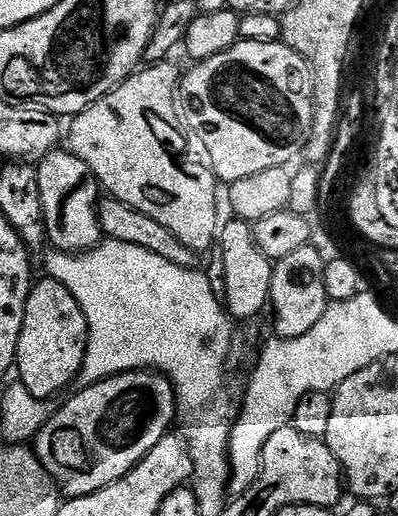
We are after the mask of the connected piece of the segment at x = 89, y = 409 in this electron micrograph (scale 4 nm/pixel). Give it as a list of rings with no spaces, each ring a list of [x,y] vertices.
[[[133,370],[129,374],[117,374],[113,378],[104,378],[102,382],[96,382],[94,386],[87,386],[76,391],[78,394],[74,398],[69,398],[65,402],[65,406],[58,405],[53,411],[51,420],[47,420],[47,424],[37,433],[35,439],[35,453],[41,459],[41,464],[49,477],[59,487],[60,493],[66,499],[78,498],[79,496],[87,496],[99,492],[99,488],[107,488],[107,484],[115,484],[123,476],[127,476],[127,472],[131,472],[131,468],[135,468],[147,457],[151,452],[151,448],[155,448],[155,444],[159,444],[159,440],[163,440],[165,434],[170,433],[169,426],[178,417],[177,409],[177,393],[173,390],[169,379],[163,374],[156,373],[151,370]]]

